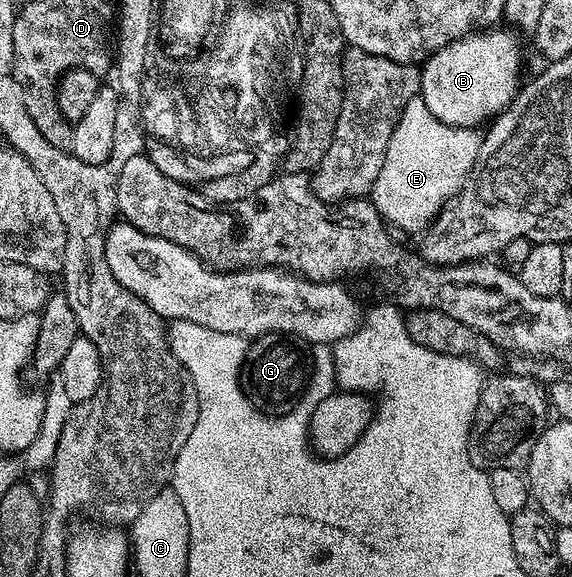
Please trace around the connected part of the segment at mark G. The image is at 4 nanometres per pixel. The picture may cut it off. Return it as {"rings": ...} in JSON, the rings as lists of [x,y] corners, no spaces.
{"rings":[[[262,334],[246,347],[243,366],[239,370],[239,387],[252,405],[262,413],[280,415],[289,412],[297,404],[307,386],[308,373],[309,350],[300,339],[292,338],[290,334]]]}

